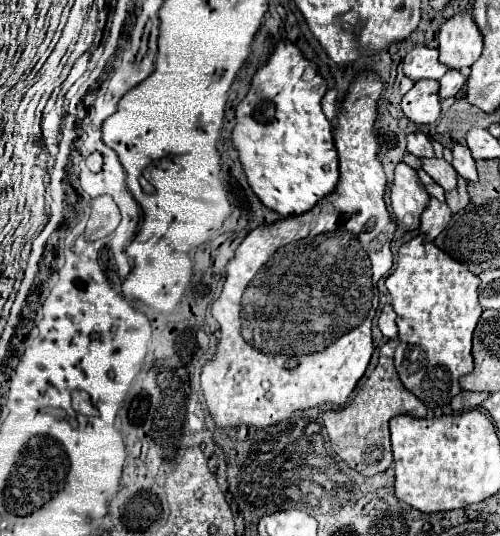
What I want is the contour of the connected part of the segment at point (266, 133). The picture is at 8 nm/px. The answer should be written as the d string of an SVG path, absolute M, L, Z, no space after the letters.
M282 41L274 49L268 63L256 71L248 95L236 107L236 127L232 131L232 141L240 153L248 183L258 199L280 217L296 217L310 211L322 197L330 195L336 189L340 179L332 125L322 111L326 81L320 75L316 75L312 81L306 81L304 71L308 65L308 59L304 59L296 45Z

